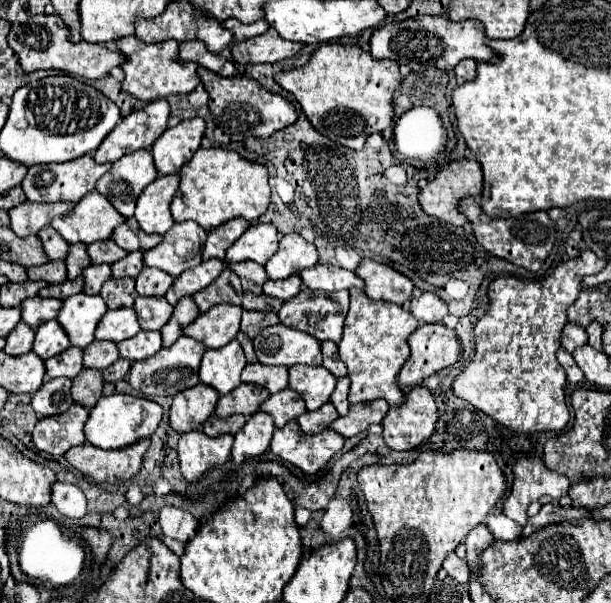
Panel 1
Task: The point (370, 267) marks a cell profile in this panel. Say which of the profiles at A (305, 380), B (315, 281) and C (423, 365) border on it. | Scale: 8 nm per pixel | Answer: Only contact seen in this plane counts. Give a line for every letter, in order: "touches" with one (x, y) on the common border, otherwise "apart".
A: apart
B: touches (360, 278)
C: apart

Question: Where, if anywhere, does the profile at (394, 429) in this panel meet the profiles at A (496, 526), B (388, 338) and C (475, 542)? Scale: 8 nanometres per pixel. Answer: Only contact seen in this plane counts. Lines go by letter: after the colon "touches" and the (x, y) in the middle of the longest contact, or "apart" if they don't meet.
A: apart
B: touches (402, 403)
C: apart

